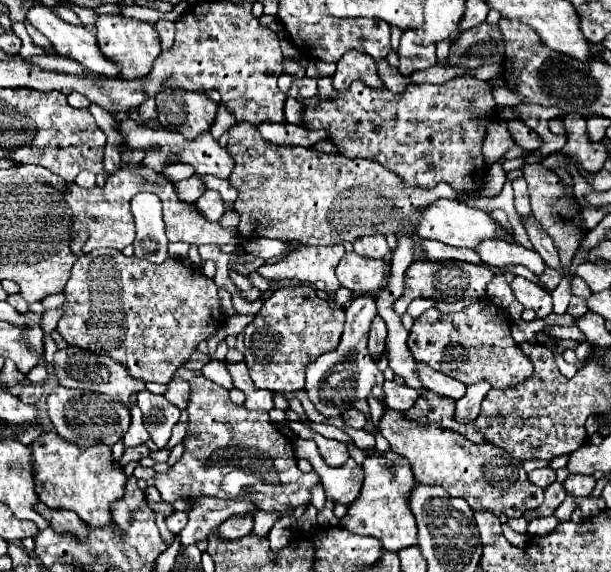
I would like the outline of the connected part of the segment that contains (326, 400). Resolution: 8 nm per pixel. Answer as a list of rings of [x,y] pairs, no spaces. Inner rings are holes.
[[[358,294],[346,306],[346,326],[338,348],[334,352],[326,352],[326,356],[320,356],[318,360],[306,366],[304,392],[308,394],[314,408],[326,418],[342,416],[346,410],[354,408],[358,400],[366,400],[374,386],[384,384],[384,376],[376,366],[376,362],[368,356],[368,348],[366,348],[368,330],[374,316],[376,316],[374,298],[368,294]]]

